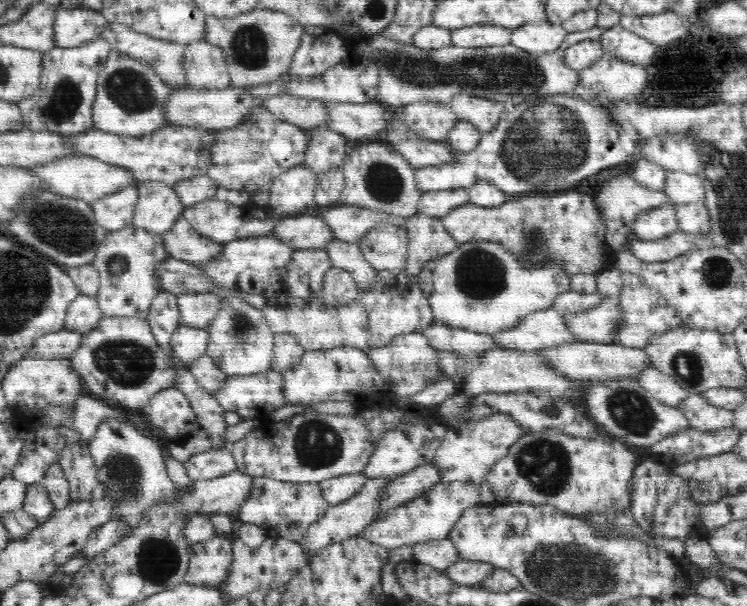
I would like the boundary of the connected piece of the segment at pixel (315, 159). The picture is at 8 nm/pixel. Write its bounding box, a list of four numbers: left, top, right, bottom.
[304,127,348,175]

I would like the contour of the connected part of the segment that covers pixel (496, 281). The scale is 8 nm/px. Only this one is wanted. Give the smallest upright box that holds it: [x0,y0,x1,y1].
[417,239,570,334]

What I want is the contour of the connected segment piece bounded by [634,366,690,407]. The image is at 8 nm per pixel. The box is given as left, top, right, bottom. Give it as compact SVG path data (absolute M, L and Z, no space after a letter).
M654 366L644 368L634 378L651 397L668 406L677 407L690 395L689 391L680 387L674 377L660 372Z

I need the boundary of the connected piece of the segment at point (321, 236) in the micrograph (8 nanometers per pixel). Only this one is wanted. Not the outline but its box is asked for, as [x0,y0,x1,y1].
[271,214,335,250]

